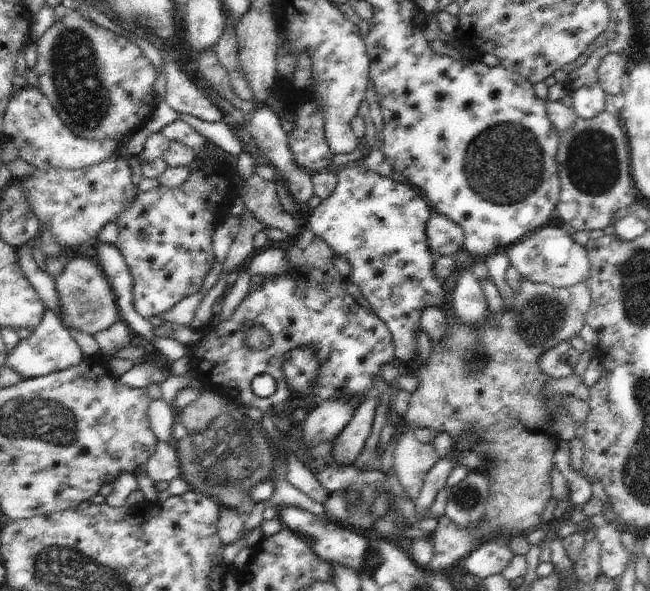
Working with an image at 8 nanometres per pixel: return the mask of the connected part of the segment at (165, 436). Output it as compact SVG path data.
M149 398L149 404L145 408L145 422L157 442L175 444L171 436L171 426L175 426L173 416L175 416L175 410L165 400Z

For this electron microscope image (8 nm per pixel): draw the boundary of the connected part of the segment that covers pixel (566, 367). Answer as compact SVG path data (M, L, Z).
M561 342L551 352L545 352L541 356L539 368L553 380L561 380L575 372L575 368L579 364L579 356L581 354L569 342Z

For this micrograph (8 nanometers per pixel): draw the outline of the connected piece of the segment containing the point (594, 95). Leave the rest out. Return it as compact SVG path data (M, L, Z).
M597 82L589 84L589 86L581 86L577 90L573 90L569 94L571 102L571 110L575 112L577 118L581 120L591 120L595 118L599 112L605 112L605 98L607 94L601 90L601 86Z

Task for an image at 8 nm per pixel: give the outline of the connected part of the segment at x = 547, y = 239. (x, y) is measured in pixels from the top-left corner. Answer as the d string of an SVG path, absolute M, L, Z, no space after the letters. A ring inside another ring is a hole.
M541 226L533 234L527 234L523 240L507 246L505 256L509 266L517 270L521 280L529 280L533 284L545 284L551 288L569 288L575 284L583 284L589 280L591 266L587 260L585 246L579 246L563 228Z

